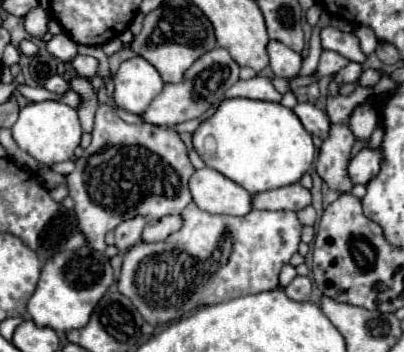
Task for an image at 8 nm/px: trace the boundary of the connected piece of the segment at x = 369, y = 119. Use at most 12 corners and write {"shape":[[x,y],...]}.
{"shape":[[358,104],[350,118],[356,138],[370,138],[378,114],[370,104]]}

